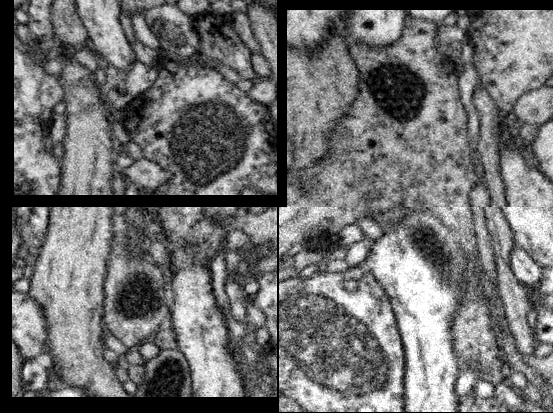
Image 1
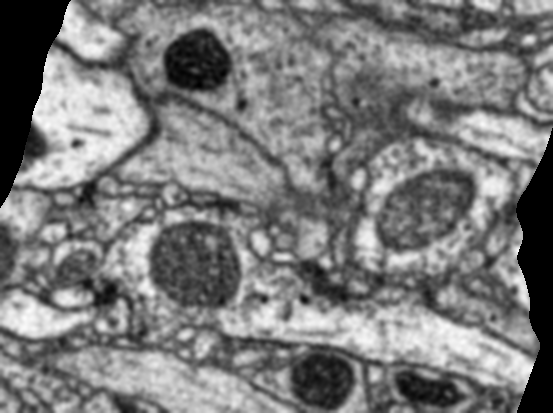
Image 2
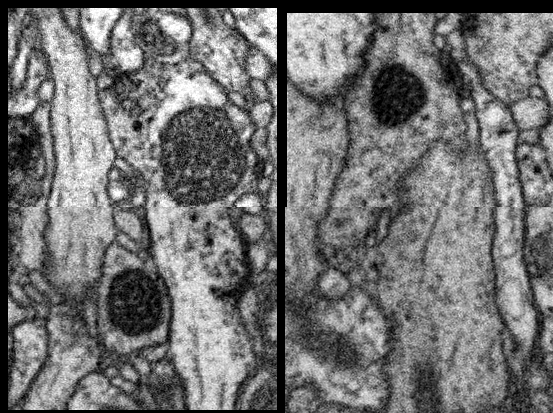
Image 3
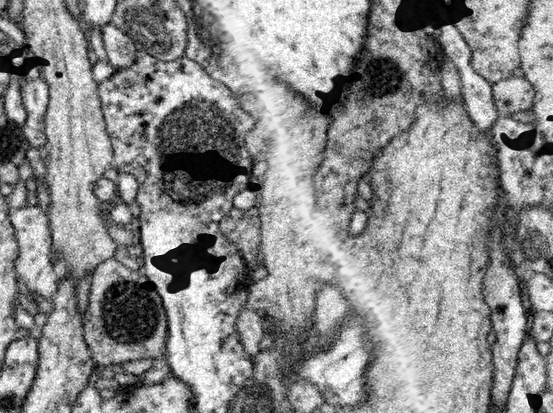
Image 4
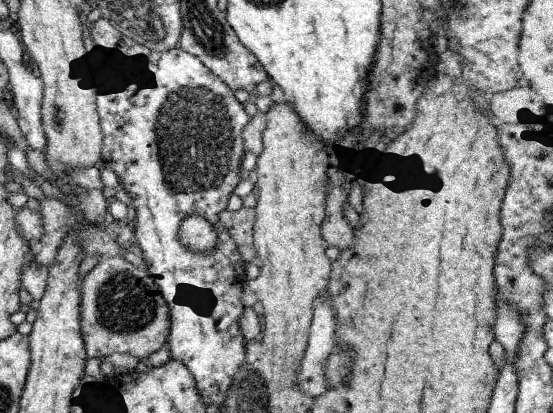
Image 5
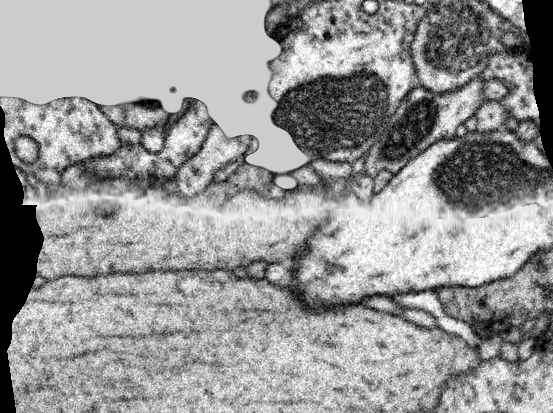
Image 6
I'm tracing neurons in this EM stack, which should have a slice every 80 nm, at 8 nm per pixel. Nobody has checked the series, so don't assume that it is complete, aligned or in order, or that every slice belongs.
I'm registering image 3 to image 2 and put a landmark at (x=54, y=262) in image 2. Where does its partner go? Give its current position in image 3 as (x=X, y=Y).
(x=155, y=24)

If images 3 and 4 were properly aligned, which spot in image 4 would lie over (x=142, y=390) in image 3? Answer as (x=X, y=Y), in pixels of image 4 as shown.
(x=139, y=402)

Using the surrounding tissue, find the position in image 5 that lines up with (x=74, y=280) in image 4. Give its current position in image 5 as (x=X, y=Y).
(x=70, y=272)

